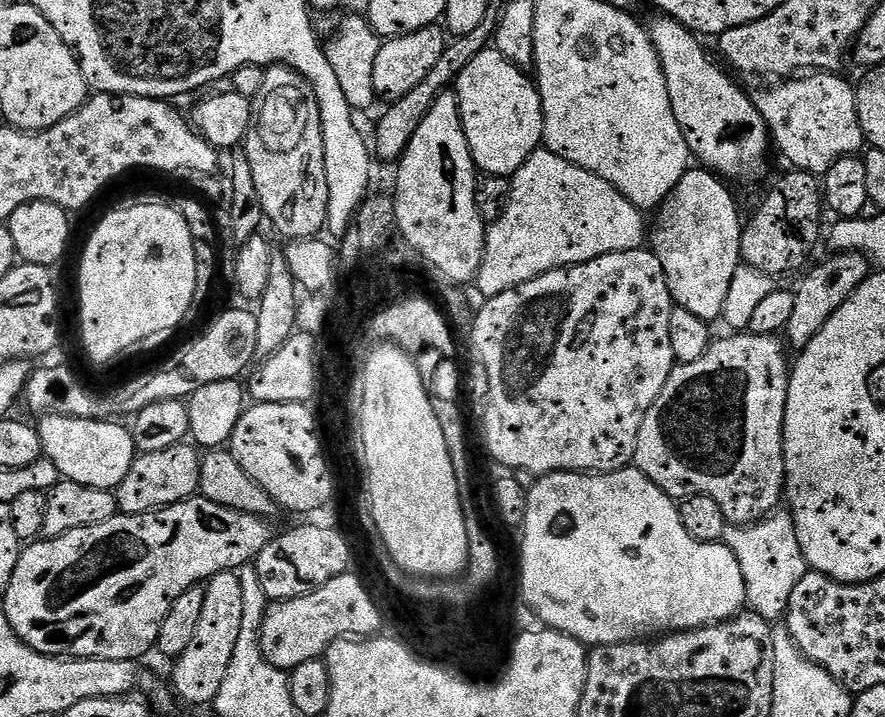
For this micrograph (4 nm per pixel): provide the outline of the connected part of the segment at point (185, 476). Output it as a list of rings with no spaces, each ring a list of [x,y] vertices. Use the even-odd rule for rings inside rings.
[[[188,442],[137,455],[130,466],[130,474],[126,474],[120,487],[115,489],[117,509],[125,516],[133,516],[192,499],[200,486],[200,457],[201,453]]]

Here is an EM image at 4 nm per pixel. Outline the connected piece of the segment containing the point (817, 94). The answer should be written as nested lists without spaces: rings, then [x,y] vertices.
[[[816,70],[799,78],[788,78],[783,82],[773,83],[776,85],[768,92],[768,104],[759,105],[775,147],[776,144],[780,147],[781,154],[792,163],[791,167],[795,171],[810,172],[817,178],[827,174],[830,166],[834,166],[834,162],[838,162],[844,156],[856,156],[866,144],[858,118],[856,88],[836,75],[840,74]]]

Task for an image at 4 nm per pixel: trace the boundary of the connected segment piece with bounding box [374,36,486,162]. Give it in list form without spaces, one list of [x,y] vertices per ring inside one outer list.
[[[462,36],[452,43],[449,43],[445,47],[442,58],[438,58],[438,66],[434,66],[431,74],[417,88],[412,90],[410,94],[404,96],[401,100],[395,101],[389,107],[392,109],[384,117],[379,117],[377,123],[377,148],[374,152],[381,161],[399,161],[400,157],[404,155],[404,151],[408,148],[408,143],[414,138],[418,126],[422,126],[422,122],[426,118],[430,106],[434,106],[436,97],[441,96],[449,85],[455,81],[458,73],[486,47],[485,41],[480,41],[480,38],[476,36]]]

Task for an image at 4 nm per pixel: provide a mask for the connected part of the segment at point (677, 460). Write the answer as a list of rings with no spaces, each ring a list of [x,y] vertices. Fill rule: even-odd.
[[[728,335],[732,336],[726,337],[725,340],[717,339],[715,343],[709,346],[706,354],[702,354],[702,358],[698,358],[698,362],[677,363],[676,369],[672,371],[672,377],[668,379],[662,394],[656,399],[656,407],[646,414],[646,418],[642,422],[642,430],[638,434],[634,464],[642,474],[646,474],[646,478],[650,478],[669,496],[673,498],[684,498],[689,494],[709,496],[714,498],[714,502],[718,502],[722,506],[722,514],[728,519],[729,525],[747,526],[772,515],[781,507],[786,496],[786,485],[784,483],[784,419],[786,418],[790,356],[788,360],[787,354],[784,353],[784,348],[786,349],[785,341],[779,335]]]

